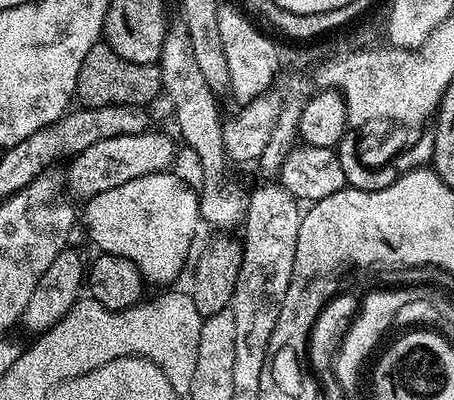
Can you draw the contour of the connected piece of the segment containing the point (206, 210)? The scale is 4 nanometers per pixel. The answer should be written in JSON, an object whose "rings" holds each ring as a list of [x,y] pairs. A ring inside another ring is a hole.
{"rings":[[[176,22],[169,27],[166,38],[162,42],[162,54],[158,63],[162,74],[162,82],[164,83],[163,95],[168,96],[173,110],[176,111],[176,124],[180,127],[181,136],[179,136],[179,139],[181,141],[184,139],[188,143],[189,150],[196,155],[196,160],[200,163],[201,170],[204,171],[204,185],[199,185],[198,188],[201,221],[207,227],[209,224],[212,228],[220,228],[216,230],[239,229],[246,215],[246,192],[243,192],[230,177],[224,176],[224,171],[230,167],[230,161],[224,149],[222,115],[220,116],[220,108],[216,105],[218,96],[217,93],[210,90],[210,86],[206,86],[206,78],[202,78],[202,70],[194,59],[194,50],[190,46],[190,34],[186,30],[184,23]]]}

